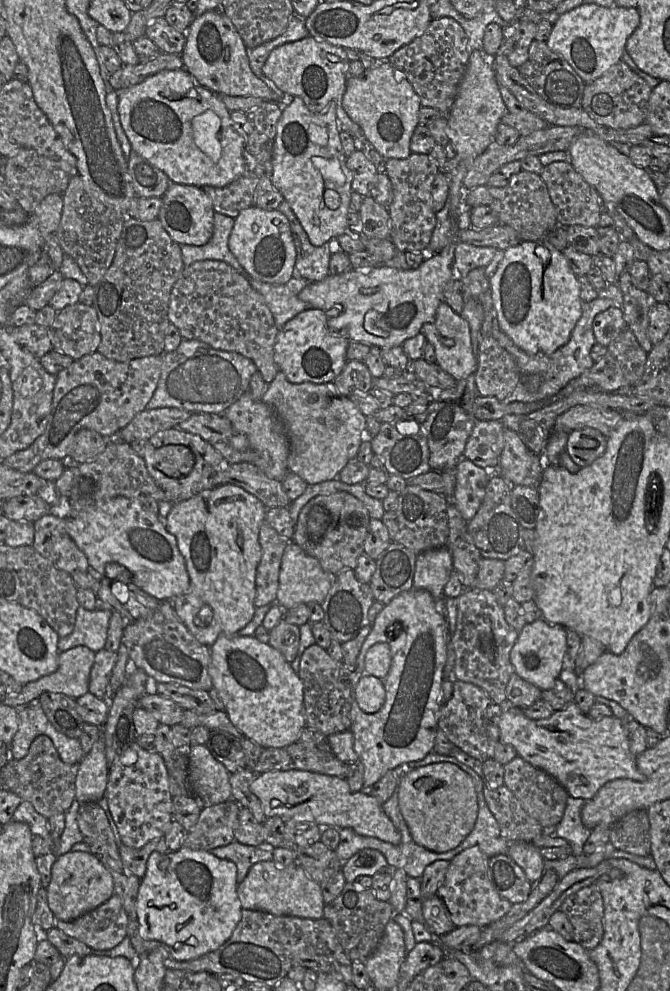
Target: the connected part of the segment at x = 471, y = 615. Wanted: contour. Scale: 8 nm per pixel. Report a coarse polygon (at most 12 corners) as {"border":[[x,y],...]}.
{"border":[[491,590],[457,598],[454,678],[503,708],[518,632]]}

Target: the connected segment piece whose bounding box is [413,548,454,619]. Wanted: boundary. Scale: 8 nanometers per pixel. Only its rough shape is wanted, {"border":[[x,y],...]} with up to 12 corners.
{"border":[[448,548],[417,555],[413,588],[428,591],[446,619]]}

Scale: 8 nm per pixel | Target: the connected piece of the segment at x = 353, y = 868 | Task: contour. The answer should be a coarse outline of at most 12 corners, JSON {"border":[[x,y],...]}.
{"border":[[363,849],[341,871],[347,883],[390,869],[384,855]]}

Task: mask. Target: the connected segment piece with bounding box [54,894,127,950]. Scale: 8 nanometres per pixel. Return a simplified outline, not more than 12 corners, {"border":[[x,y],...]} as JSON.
{"border":[[116,894],[54,927],[93,950],[126,936],[127,916]]}

